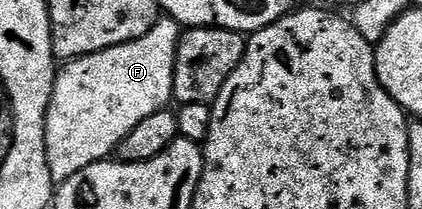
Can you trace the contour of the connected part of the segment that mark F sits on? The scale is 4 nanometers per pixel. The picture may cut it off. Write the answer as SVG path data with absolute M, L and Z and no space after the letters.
M167 16L161 17L138 40L106 48L102 52L71 59L59 71L48 105L48 127L44 143L53 183L65 182L70 176L115 155L117 148L154 112L173 101L174 64L182 27Z

